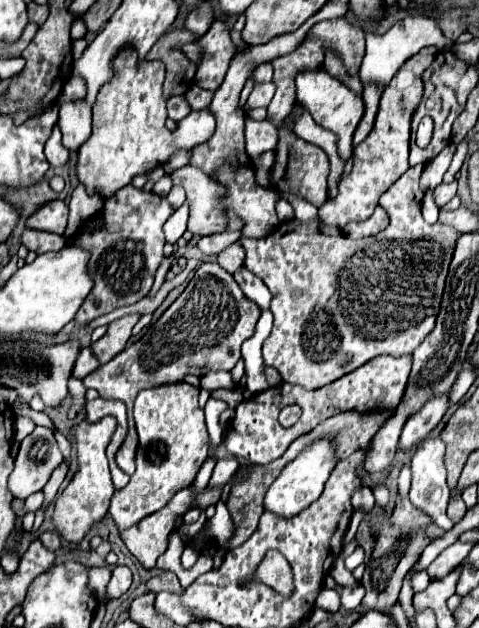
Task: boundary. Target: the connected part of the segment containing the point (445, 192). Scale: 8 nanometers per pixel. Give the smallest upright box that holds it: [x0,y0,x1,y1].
[434,180,456,206]

